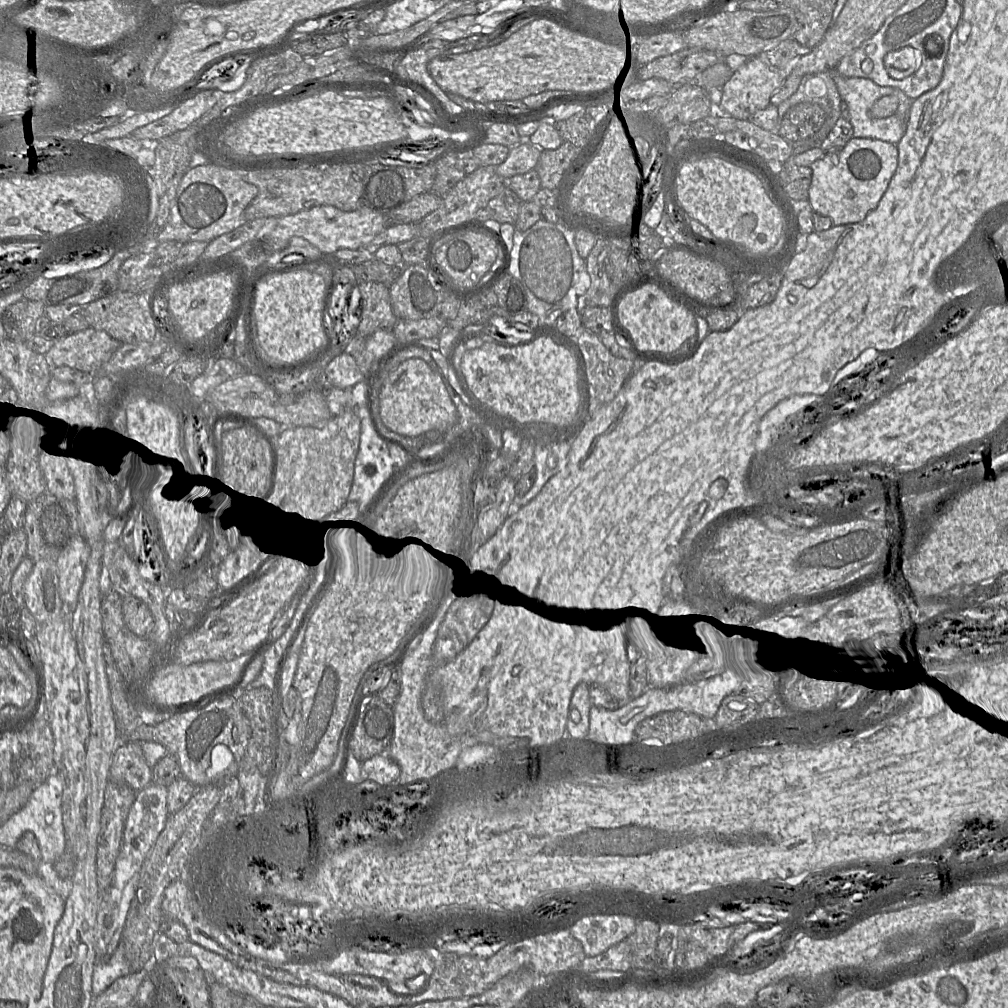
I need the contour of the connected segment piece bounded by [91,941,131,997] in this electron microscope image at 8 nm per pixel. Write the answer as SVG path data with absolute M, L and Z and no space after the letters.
M120 941L116 951L107 962L96 962L92 976L92 995L103 993L118 978L131 973L126 959L123 941Z

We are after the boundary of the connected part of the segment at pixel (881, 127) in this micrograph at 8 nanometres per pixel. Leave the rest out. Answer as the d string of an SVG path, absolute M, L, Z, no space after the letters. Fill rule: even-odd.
M836 69L831 70L831 76L836 84L842 101L847 105L847 119L853 127L853 136L858 138L872 138L898 144L907 129L907 122L896 114L886 118L872 118L869 109L876 100L894 94L893 86L881 86L866 77L846 77L839 74Z

